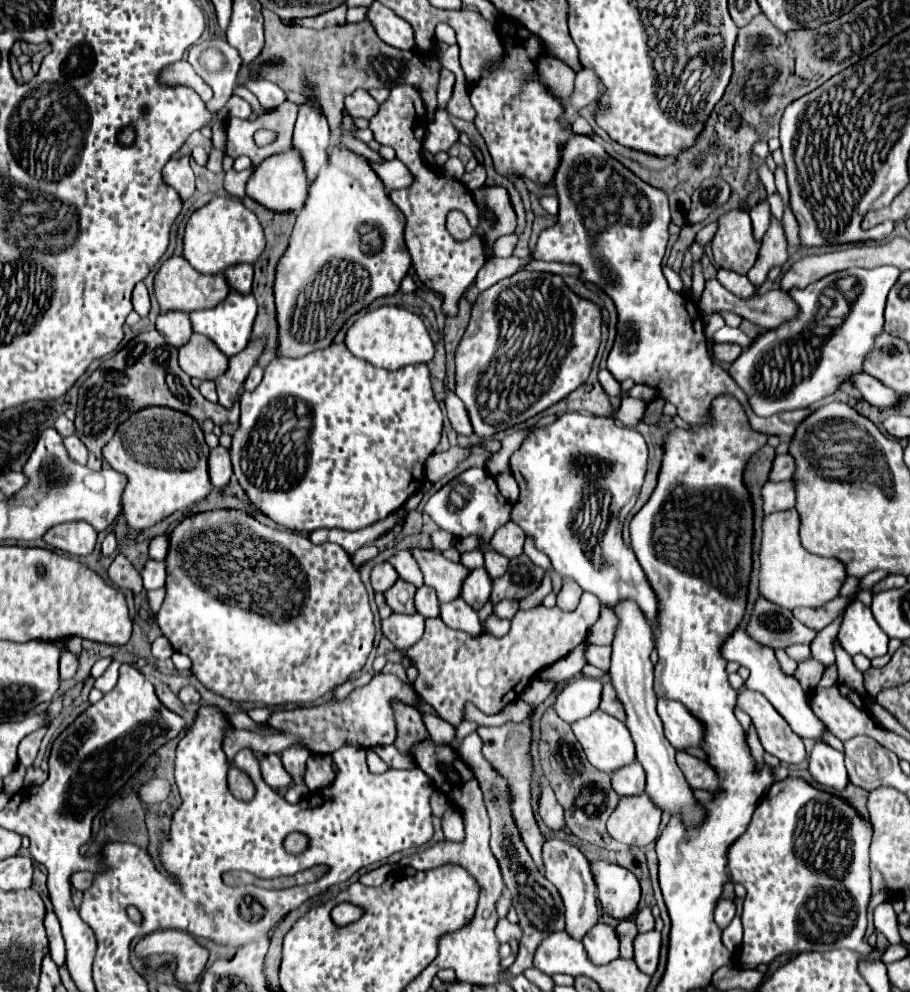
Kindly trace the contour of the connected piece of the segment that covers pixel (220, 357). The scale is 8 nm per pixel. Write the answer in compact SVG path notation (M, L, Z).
M194 334L180 350L180 368L200 380L216 380L228 370L228 356L206 336Z

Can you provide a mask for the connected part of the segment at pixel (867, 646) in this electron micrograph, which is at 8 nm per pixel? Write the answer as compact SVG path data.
M854 600L844 612L838 640L850 656L864 654L872 660L884 656L888 650L888 634L878 626L872 610L858 600Z

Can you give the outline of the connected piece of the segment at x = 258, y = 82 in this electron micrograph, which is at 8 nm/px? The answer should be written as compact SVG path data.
M256 78L256 80L246 80L244 86L261 100L261 104L272 104L274 107L279 107L286 101L286 95L283 90L270 82L270 80L264 80L264 78Z

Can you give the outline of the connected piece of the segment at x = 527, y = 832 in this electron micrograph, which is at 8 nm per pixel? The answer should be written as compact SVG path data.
M528 716L524 722L506 722L502 726L496 728L486 728L484 726L484 758L494 766L494 770L506 778L508 782L508 790L510 790L510 810L512 810L512 818L516 822L516 828L520 832L520 838L524 842L524 846L528 848L534 864L538 868L542 868L542 846L546 842L544 834L540 832L536 818L534 818L534 810L532 810L532 792L530 792L530 784L532 784L532 754L530 754L530 744L532 744L532 716Z

